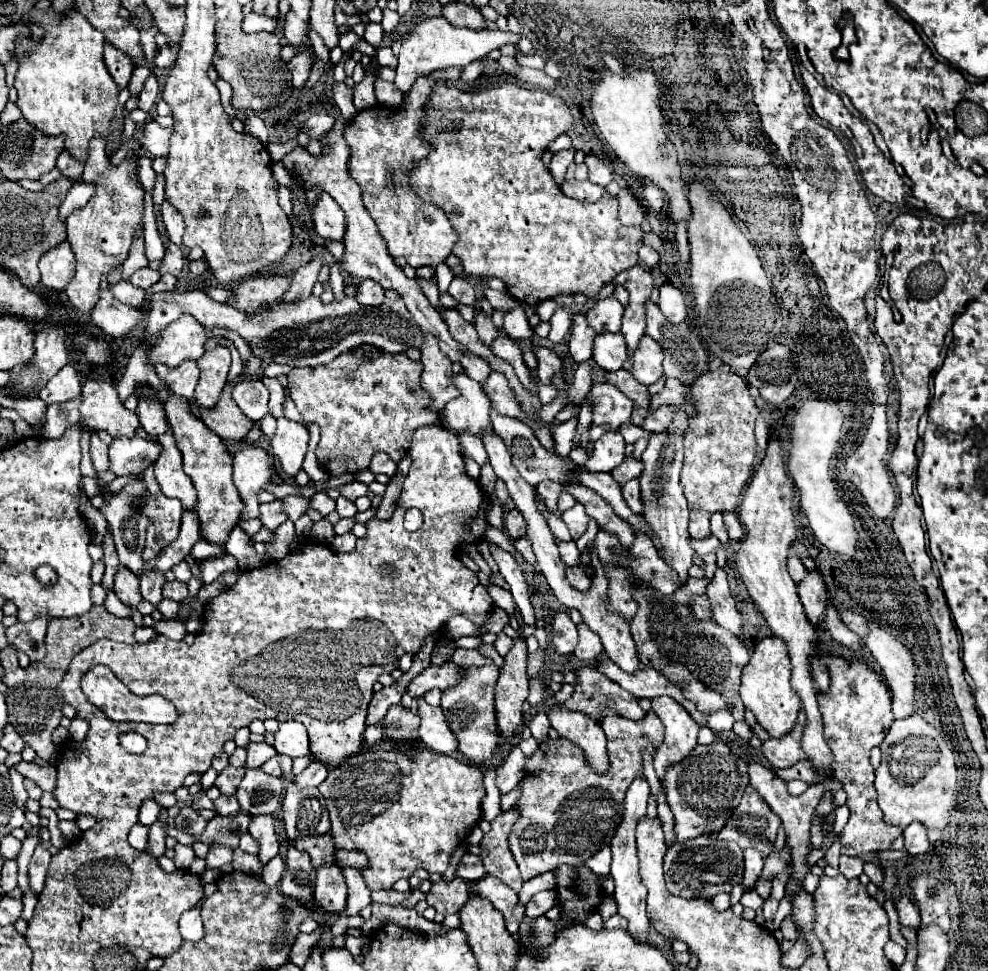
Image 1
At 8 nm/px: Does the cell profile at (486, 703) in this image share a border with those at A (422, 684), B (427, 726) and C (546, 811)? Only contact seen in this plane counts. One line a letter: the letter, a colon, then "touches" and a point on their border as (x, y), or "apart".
A: touches (457, 683)
B: touches (450, 728)
C: apart

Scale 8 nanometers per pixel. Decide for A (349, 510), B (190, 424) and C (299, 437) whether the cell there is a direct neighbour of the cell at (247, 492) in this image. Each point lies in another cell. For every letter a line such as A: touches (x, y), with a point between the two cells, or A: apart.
A: apart
B: touches (236, 488)
C: touches (273, 457)

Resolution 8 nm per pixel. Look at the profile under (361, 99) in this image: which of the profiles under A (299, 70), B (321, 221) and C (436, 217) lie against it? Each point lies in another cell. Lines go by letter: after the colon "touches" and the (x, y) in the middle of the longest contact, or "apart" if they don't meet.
A: apart
B: apart
C: touches (367, 108)

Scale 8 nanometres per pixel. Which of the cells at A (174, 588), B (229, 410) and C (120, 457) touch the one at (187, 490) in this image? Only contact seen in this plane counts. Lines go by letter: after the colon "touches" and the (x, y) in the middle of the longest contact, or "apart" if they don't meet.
A: apart
B: apart
C: touches (161, 450)

